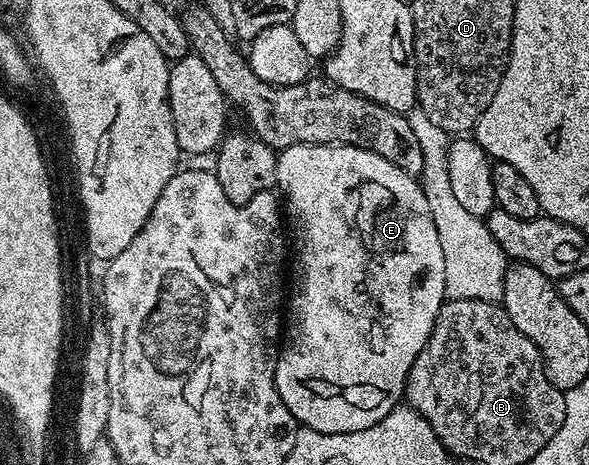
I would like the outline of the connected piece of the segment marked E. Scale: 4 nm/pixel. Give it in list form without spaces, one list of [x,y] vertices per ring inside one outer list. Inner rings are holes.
[[[294,145],[293,147],[282,150],[282,152],[278,154],[278,158],[277,189],[285,198],[285,213],[289,218],[290,232],[291,229],[295,232],[293,253],[294,256],[295,253],[299,256],[299,282],[295,285],[295,294],[293,294],[292,297],[290,294],[289,297],[291,326],[289,326],[288,329],[286,326],[285,336],[281,341],[279,356],[275,359],[275,386],[277,387],[277,395],[281,395],[281,403],[285,403],[285,407],[289,407],[289,411],[295,416],[300,426],[312,429],[313,431],[321,431],[322,433],[352,433],[353,431],[365,431],[365,427],[373,427],[378,421],[385,419],[385,415],[389,415],[389,411],[404,400],[409,371],[413,367],[417,355],[421,355],[421,351],[433,331],[433,323],[437,319],[437,311],[441,311],[441,307],[447,297],[447,292],[445,291],[445,255],[441,255],[441,239],[437,239],[435,228],[433,227],[433,219],[426,215],[421,215],[420,198],[418,196],[415,196],[416,198],[411,197],[412,182],[409,180],[407,173],[401,171],[401,167],[393,167],[393,163],[389,163],[389,159],[381,159],[381,155],[377,155],[373,151],[365,151],[361,147],[353,147],[352,145]]]

